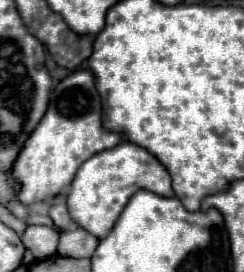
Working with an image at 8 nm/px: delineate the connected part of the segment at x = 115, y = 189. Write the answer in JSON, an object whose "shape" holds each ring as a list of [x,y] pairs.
{"shape":[[[122,142],[110,150],[94,154],[78,168],[68,192],[68,212],[80,228],[88,230],[96,238],[104,238],[112,230],[116,218],[120,216],[130,196],[138,190],[150,190],[160,196],[174,194],[172,178],[168,170],[158,162],[158,158],[142,146]]]}

